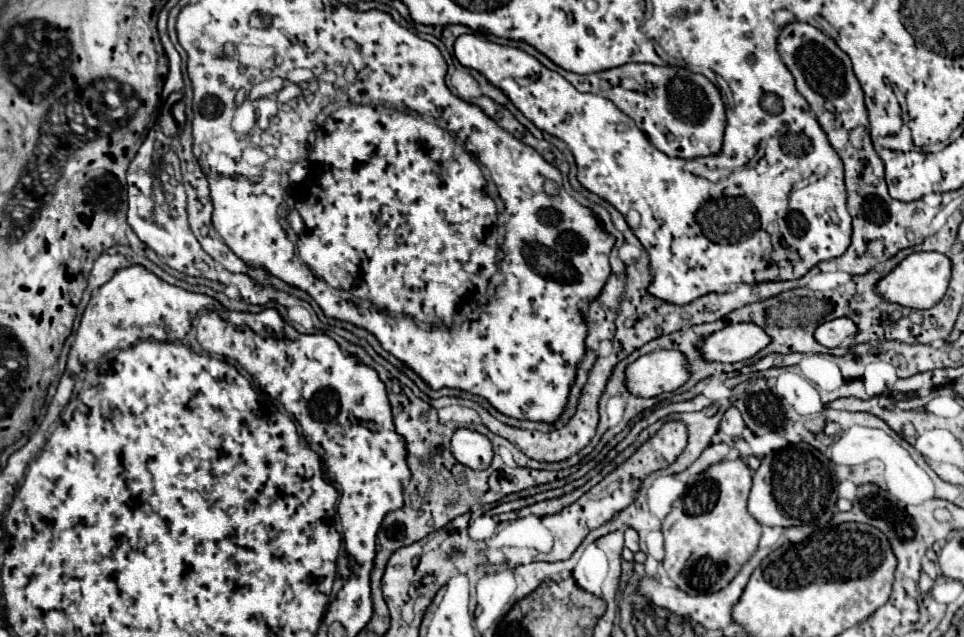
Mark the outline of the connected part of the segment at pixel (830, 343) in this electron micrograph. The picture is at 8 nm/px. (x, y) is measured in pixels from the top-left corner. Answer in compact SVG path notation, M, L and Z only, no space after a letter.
M835 318L825 324L821 324L815 332L815 340L827 348L839 346L845 338L853 336L857 332L855 324L849 318Z

